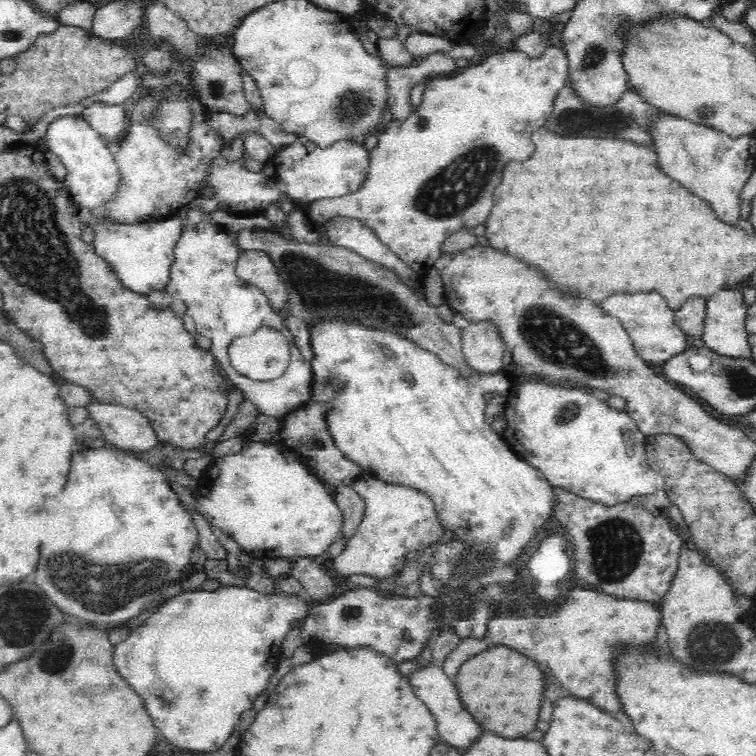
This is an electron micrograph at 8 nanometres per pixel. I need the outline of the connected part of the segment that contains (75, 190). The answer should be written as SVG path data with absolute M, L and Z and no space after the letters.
M60 116L50 122L45 134L45 151L53 152L64 164L67 176L65 186L79 208L96 208L106 206L116 198L120 188L120 169L116 163L114 150L103 136L90 126L88 121L78 116Z

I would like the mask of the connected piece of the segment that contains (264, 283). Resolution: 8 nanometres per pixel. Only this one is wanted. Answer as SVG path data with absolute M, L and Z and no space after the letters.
M257 250L243 251L235 271L240 280L259 288L269 299L274 311L286 312L287 288L268 253Z

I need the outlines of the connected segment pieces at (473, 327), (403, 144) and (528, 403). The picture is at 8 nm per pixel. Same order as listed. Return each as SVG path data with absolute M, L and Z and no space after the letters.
M491 322L470 323L462 330L465 361L478 375L494 375L503 367L504 341Z
M546 46L536 58L517 48L493 53L476 66L464 67L460 74L427 80L418 109L412 109L403 121L392 120L383 131L376 133L377 145L369 150L370 168L362 188L351 195L315 200L305 206L312 227L324 235L325 225L332 218L350 216L372 229L380 242L415 271L423 272L434 266L442 255L446 238L487 222L504 166L510 160L522 162L532 156L533 132L545 126L552 114L554 99L568 80L566 51L554 46Z
M526 378L506 395L507 426L501 436L554 487L606 506L664 489L665 480L647 464L646 437L626 410L606 405L583 387Z

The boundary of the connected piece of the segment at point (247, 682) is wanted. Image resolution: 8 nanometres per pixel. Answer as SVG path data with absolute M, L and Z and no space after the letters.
M234 583L231 585L222 585L220 590L216 592L184 592L184 594L178 594L174 600L170 598L168 602L164 602L164 606L154 612L144 626L131 630L128 637L124 642L116 644L114 648L114 667L120 672L120 676L134 688L134 692L144 700L144 708L148 710L152 723L160 730L158 732L159 737L166 738L168 742L171 742L172 746L178 746L182 750L192 750L192 752L216 752L220 750L220 746L232 736L234 732L234 726L238 724L240 720L240 714L248 708L252 708L254 700L260 696L262 690L266 690L266 684L272 676L272 672L276 670L276 660L280 658L280 646L284 642L284 637L288 634L288 631L294 624L301 628L303 620L309 615L308 605L302 597L297 594L285 594L284 592L277 591L272 594L266 594L264 592L258 592L252 590L252 588L240 588Z

